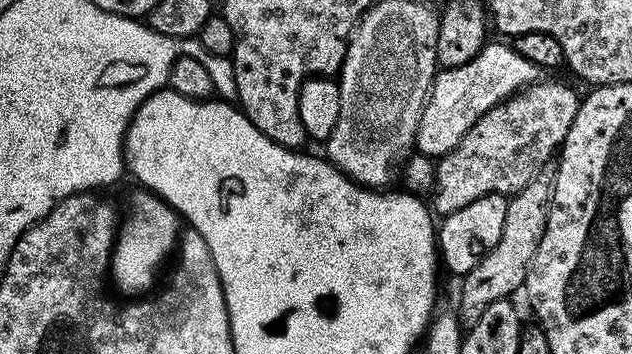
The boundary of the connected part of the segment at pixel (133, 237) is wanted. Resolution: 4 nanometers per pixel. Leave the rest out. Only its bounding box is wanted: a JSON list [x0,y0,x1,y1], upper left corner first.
[110,190,180,294]

